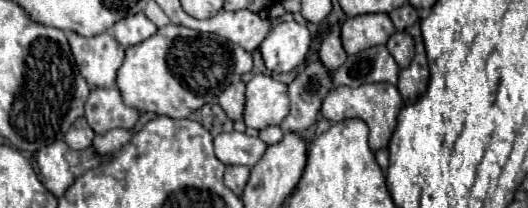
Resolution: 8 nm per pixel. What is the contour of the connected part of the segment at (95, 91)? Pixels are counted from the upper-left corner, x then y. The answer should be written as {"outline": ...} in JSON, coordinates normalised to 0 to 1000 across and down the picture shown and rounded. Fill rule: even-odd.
{"outline":[[[172,423],[161,500],[161,567],[188,644],[214,615],[252,615],[263,538],[237,510],[222,423]]]}

